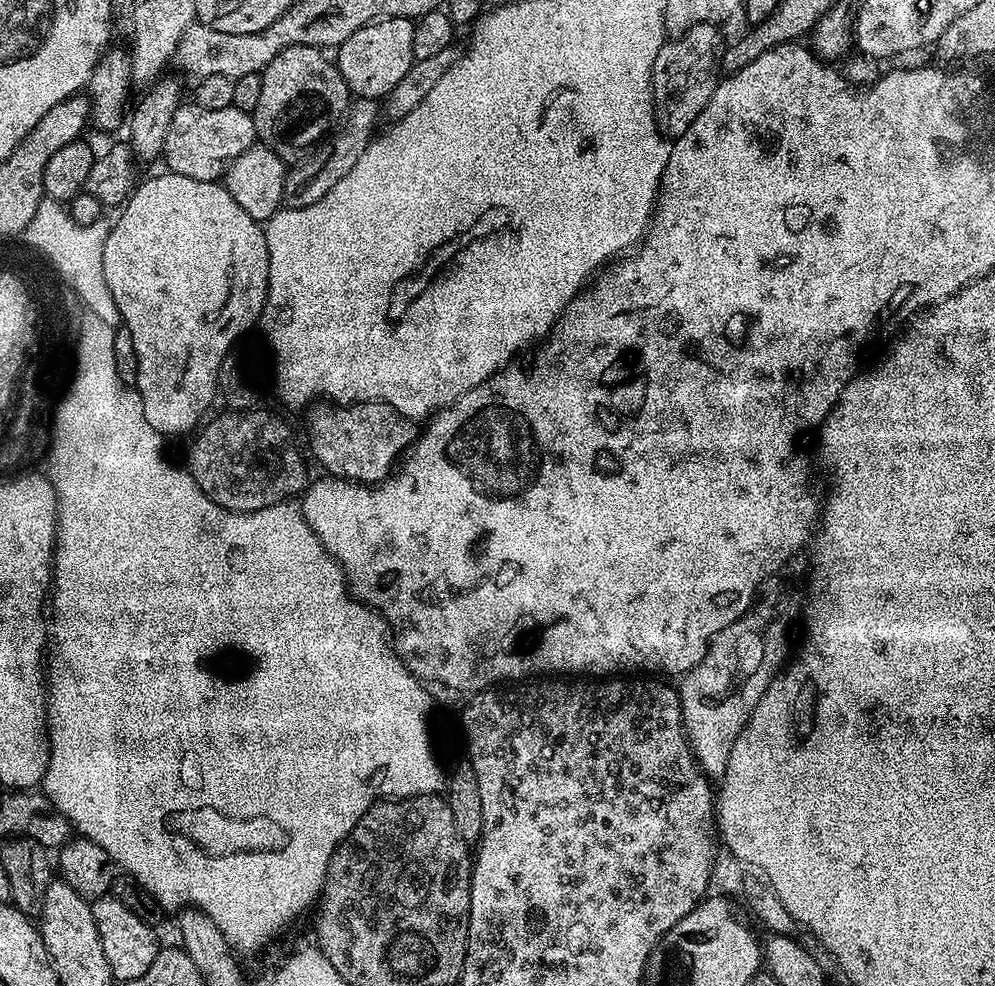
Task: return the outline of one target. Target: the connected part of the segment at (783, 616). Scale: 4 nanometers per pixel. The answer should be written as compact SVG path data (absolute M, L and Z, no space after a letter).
M767 588L759 593L758 599L743 616L712 637L702 662L690 669L678 684L680 719L688 747L700 771L708 778L723 777L738 734L742 734L754 706L758 706L772 677L785 663L788 627L795 616L797 619L798 604L782 589Z

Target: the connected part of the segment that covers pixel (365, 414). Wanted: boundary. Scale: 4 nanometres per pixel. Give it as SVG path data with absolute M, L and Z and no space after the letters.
M316 402L308 410L308 444L312 447L317 462L328 471L325 473L336 478L371 485L385 480L414 439L413 421L388 404L353 402L347 406L341 406L336 402Z

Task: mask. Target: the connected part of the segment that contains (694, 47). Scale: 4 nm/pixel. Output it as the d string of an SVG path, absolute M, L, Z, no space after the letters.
M699 24L686 30L686 34L669 39L658 50L652 67L652 110L661 136L675 138L686 134L690 122L694 122L706 102L710 102L722 79L720 57L726 39L720 31L717 25Z

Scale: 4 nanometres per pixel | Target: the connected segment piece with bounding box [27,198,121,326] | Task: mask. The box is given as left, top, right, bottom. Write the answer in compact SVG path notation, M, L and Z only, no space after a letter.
M45 198L38 202L38 208L30 218L27 231L28 240L48 252L52 260L56 261L60 272L71 280L71 284L79 288L79 292L83 293L92 308L96 309L104 320L111 321L116 326L121 323L120 311L114 302L114 294L110 294L110 286L106 286L106 274L102 270L102 254L110 231L109 221L107 224L106 220L101 218L82 228L74 223L67 207L61 201Z

